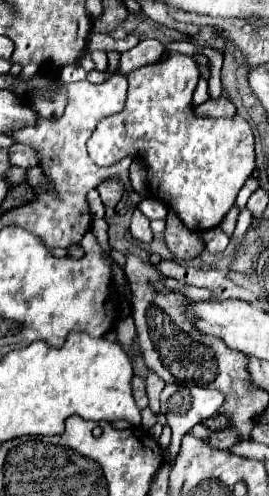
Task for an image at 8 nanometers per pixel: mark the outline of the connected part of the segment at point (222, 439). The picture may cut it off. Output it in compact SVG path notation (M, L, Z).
M223 429L223 431L215 431L209 439L207 439L213 447L217 449L231 449L235 443L239 443L239 435L235 429Z

